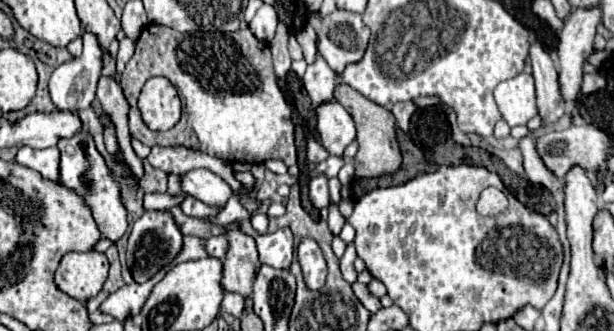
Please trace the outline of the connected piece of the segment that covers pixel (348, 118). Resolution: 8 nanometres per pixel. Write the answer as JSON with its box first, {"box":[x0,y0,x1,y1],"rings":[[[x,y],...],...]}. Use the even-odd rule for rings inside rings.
{"box":[318,103,356,157],"rings":[[[328,103],[318,109],[318,133],[326,151],[336,157],[356,139],[352,115],[340,103]]]}

